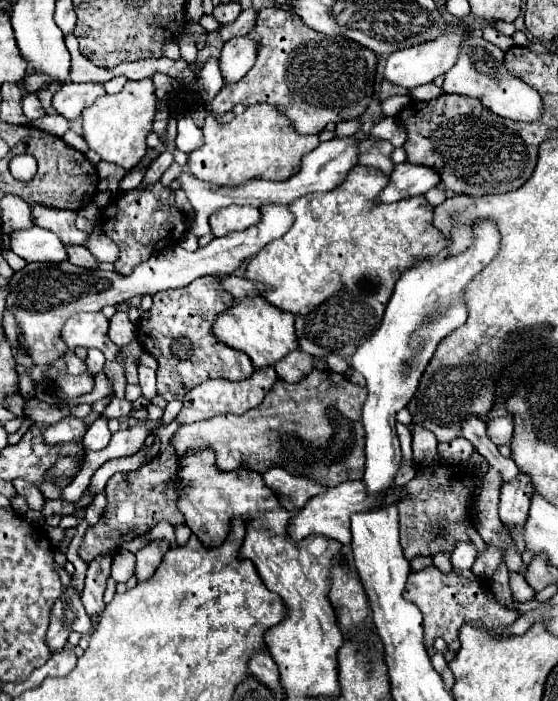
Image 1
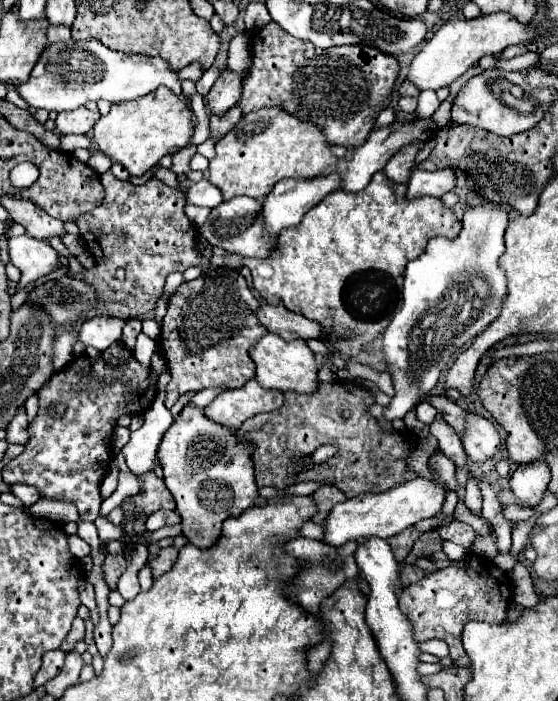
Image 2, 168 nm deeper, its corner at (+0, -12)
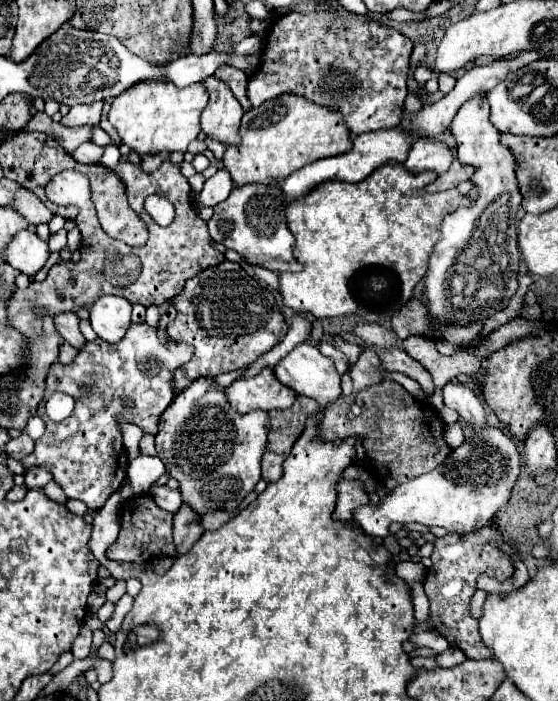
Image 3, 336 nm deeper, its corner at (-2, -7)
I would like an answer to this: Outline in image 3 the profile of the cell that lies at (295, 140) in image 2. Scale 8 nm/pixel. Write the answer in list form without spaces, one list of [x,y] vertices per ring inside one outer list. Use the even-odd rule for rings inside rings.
[[[278,95],[244,113],[240,125],[242,145],[228,147],[224,153],[224,167],[236,185],[282,183],[292,171],[302,169],[324,157],[342,155],[352,149],[352,137],[340,111],[320,107],[300,95]]]

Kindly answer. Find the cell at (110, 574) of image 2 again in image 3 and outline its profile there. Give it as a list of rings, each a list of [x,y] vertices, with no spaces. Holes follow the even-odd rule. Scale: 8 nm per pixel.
[[[138,495],[132,501],[126,503],[124,511],[122,511],[122,527],[120,527],[120,535],[116,539],[114,545],[108,547],[106,555],[110,555],[112,561],[130,561],[130,563],[148,563],[158,555],[166,555],[166,557],[176,557],[176,547],[172,541],[172,513],[160,509],[156,505],[156,501],[152,499],[152,495]]]

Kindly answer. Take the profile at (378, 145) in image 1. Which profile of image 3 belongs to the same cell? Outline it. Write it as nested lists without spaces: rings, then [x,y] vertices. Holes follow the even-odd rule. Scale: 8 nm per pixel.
[[[418,139],[404,161],[404,167],[412,173],[420,171],[436,171],[444,173],[454,159],[452,147],[442,143],[440,139]]]

